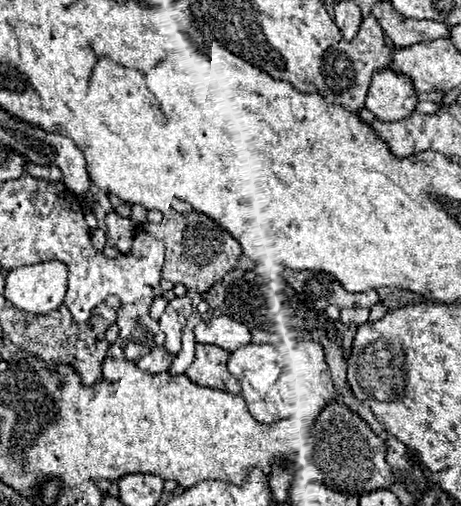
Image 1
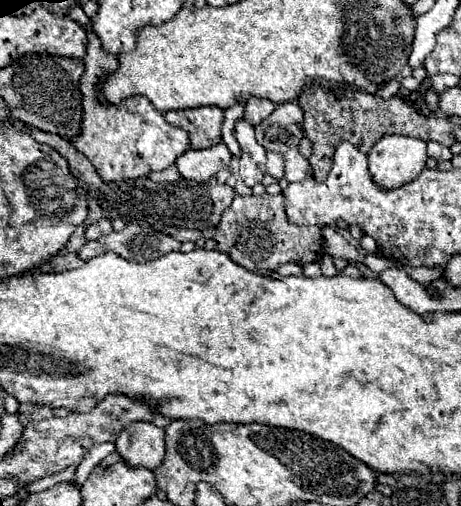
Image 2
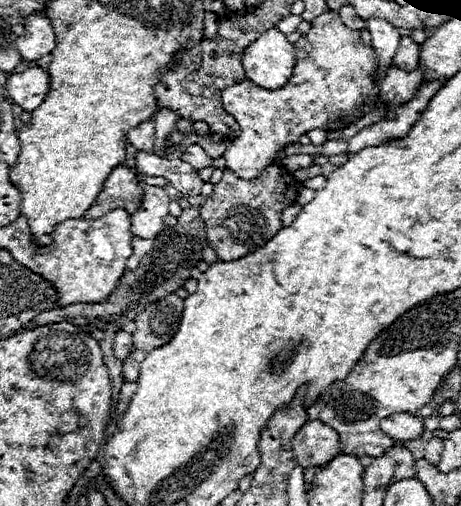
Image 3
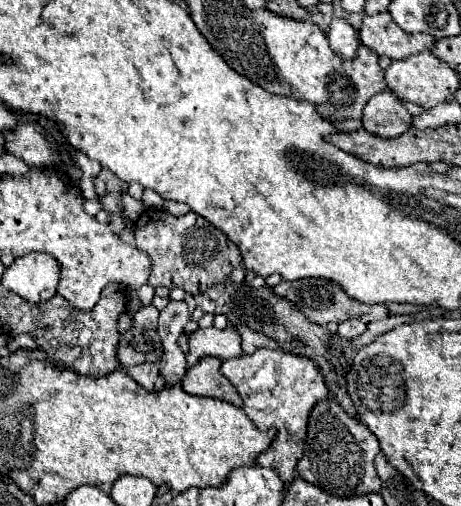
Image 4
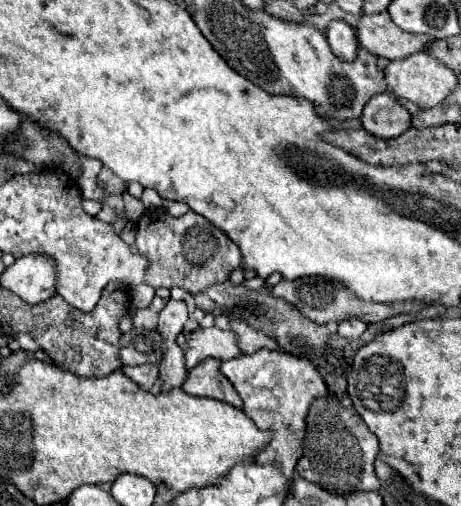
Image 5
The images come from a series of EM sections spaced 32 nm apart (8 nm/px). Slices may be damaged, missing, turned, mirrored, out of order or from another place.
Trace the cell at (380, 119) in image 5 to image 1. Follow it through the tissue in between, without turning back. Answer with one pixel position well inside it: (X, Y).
(392, 99)

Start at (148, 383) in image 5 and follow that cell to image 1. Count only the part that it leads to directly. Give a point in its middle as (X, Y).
(159, 361)

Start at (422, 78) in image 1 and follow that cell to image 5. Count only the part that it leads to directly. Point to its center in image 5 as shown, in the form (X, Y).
(423, 81)

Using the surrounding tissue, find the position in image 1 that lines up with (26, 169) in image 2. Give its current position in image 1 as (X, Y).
(400, 397)

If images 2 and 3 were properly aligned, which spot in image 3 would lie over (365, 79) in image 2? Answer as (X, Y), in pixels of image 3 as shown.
(187, 36)

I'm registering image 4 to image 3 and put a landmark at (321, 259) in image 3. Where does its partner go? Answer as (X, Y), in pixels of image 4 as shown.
(209, 165)

